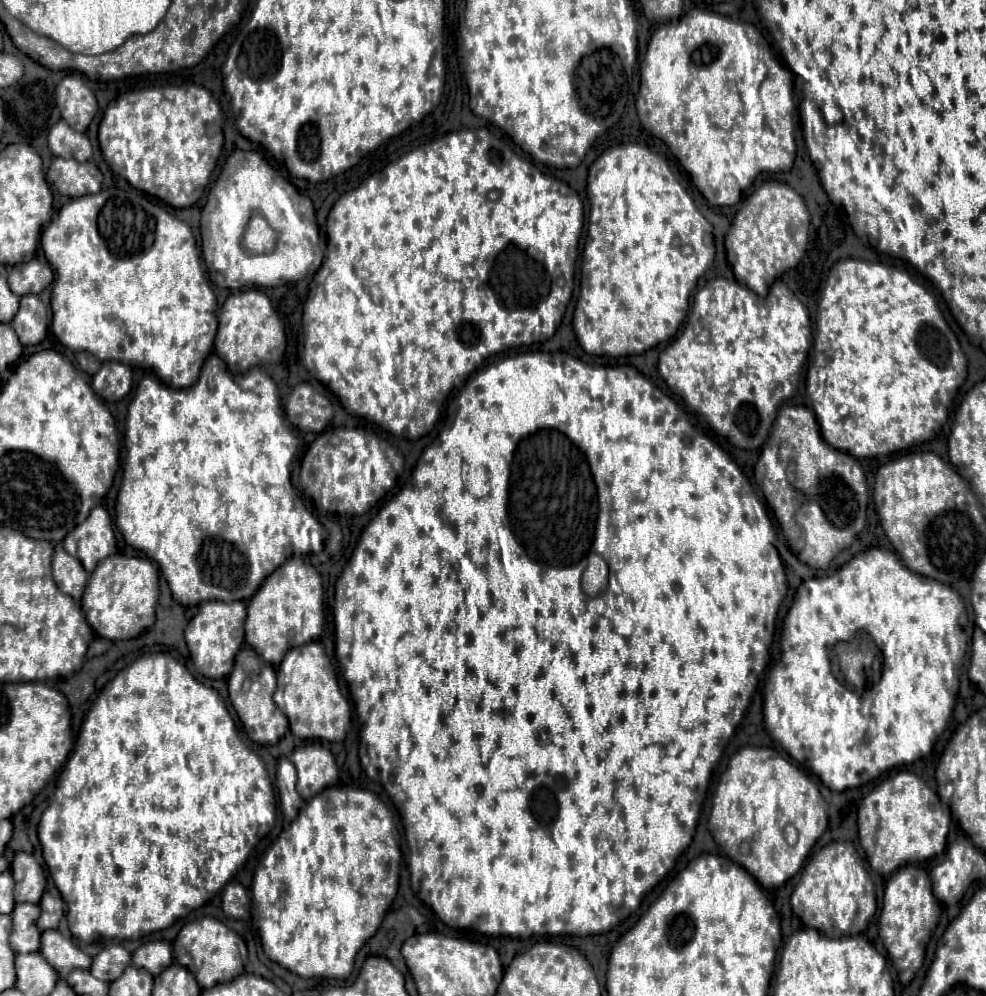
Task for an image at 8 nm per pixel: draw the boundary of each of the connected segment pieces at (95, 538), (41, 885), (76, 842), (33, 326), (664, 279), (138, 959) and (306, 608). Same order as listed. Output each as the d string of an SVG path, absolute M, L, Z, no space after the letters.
M101 506L91 510L89 518L75 526L61 544L71 556L81 560L87 572L93 572L99 560L115 552L115 534L107 510Z
M19 852L11 862L11 874L15 878L15 902L39 904L47 882L39 862L31 854Z
M159 652L159 654L147 654L147 656L141 656L139 660L135 660L135 662L129 664L127 668L123 668L123 670L121 670L121 672L119 672L119 674L117 674L117 676L115 676L115 678L101 690L101 694L97 696L97 700L95 700L95 704L93 704L93 708L91 708L89 714L85 716L85 722L83 722L81 732L79 732L79 736L77 736L75 750L71 752L67 764L65 764L65 768L63 768L61 774L59 774L57 790L55 790L52 801L49 806L47 806L47 810L43 812L41 820L39 820L37 832L39 832L39 842L41 842L41 848L43 848L43 860L45 860L47 868L49 868L49 874L51 874L51 878L53 879L55 886L57 886L57 890L61 892L61 897L65 900L65 904L67 904L69 930L71 930L71 934L73 934L73 938L76 941L81 943L92 943L106 938L111 940L119 940L119 938L121 938L121 940L135 940L135 938L141 938L141 936L145 936L145 934L151 934L151 932L169 928L177 918L183 918L183 916L187 916L191 910L203 906L209 898L213 898L219 890L223 890L223 886L231 880L233 872L247 860L247 856L251 854L251 850L253 850L253 848L257 846L259 840L271 830L273 824L275 824L275 794L273 794L273 786L271 786L269 774L267 774L267 770L265 770L261 758L255 754L255 751L247 745L244 738L237 730L235 730L235 722L233 722L233 726L231 726L231 714L227 712L227 708L225 708L221 696L219 696L213 688L207 688L207 686L203 686L201 682L197 682L195 676L185 668L183 663L175 660L175 658L171 658L169 654Z
M35 294L21 298L21 308L11 320L13 330L19 334L19 340L27 344L39 344L47 334L47 308Z
M640 144L607 148L589 168L586 193L589 200L588 239L581 264L581 294L575 304L573 328L581 348L597 356L643 354L659 342L673 338L685 320L689 296L699 276L715 258L711 224L671 170L667 160Z
M167 940L147 942L133 952L133 966L145 968L153 976L161 974L171 964L173 964L173 948Z
M293 556L279 566L247 604L245 642L269 664L279 666L291 646L317 640L323 630L323 586L319 572L302 558Z

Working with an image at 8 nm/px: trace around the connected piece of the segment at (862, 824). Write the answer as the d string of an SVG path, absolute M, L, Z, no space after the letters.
M903 770L885 778L863 798L859 808L859 840L869 866L879 874L891 874L907 862L921 862L943 854L951 823L950 813L943 807L937 792L913 772Z

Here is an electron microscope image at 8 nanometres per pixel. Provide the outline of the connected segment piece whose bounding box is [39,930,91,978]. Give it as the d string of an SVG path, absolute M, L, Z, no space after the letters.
M45 930L41 934L41 950L43 958L57 970L61 978L67 978L67 974L73 968L89 968L91 958L81 952L73 940L67 940L61 936L59 930Z

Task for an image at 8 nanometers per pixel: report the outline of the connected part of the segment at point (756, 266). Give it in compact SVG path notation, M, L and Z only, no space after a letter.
M764 182L743 202L725 236L727 260L733 268L735 280L755 290L759 296L767 294L775 278L795 268L804 256L808 245L809 224L809 212L799 192L783 182Z

